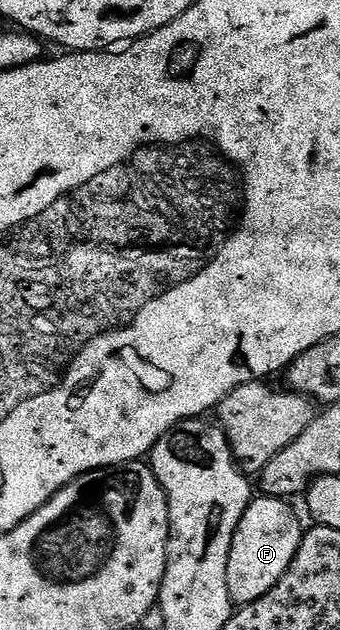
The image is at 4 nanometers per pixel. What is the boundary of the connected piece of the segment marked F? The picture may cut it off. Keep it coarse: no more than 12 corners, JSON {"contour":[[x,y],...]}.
{"contour":[[256,496],[229,551],[242,607],[289,571],[305,525],[290,500]]}

